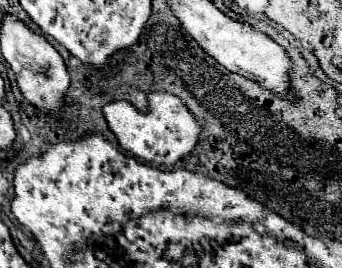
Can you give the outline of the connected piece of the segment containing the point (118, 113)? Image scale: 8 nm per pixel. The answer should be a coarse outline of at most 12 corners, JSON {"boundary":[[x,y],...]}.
{"boundary":[[149,94],[103,106],[121,148],[171,166],[199,144],[201,126],[181,98]]}

